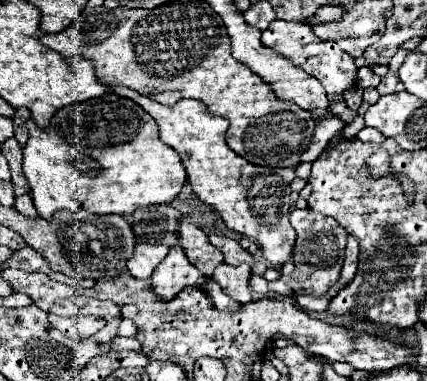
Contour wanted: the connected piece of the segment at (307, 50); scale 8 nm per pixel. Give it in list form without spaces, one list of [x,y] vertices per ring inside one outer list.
[[[274,19],[270,23],[270,27],[266,31],[262,31],[262,43],[266,47],[282,53],[290,61],[294,61],[294,65],[302,67],[312,77],[320,79],[320,83],[326,89],[330,101],[332,99],[342,99],[342,91],[344,89],[340,89],[340,85],[354,85],[356,83],[354,59],[350,55],[346,55],[336,43],[332,43],[332,41],[320,41],[314,35],[312,27],[306,25],[306,23],[290,23],[290,21]]]

